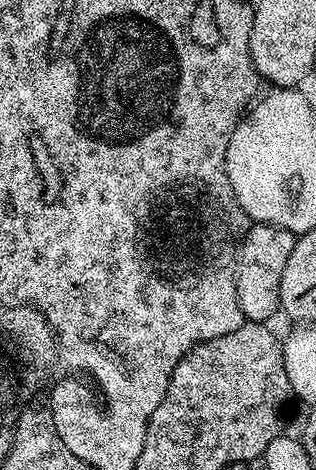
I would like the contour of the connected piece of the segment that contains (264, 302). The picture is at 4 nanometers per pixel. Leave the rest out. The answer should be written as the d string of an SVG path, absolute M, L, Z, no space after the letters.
M250 225L241 239L237 256L237 299L246 322L268 323L268 318L279 314L283 272L287 259L295 248L297 238L287 228L278 226Z

